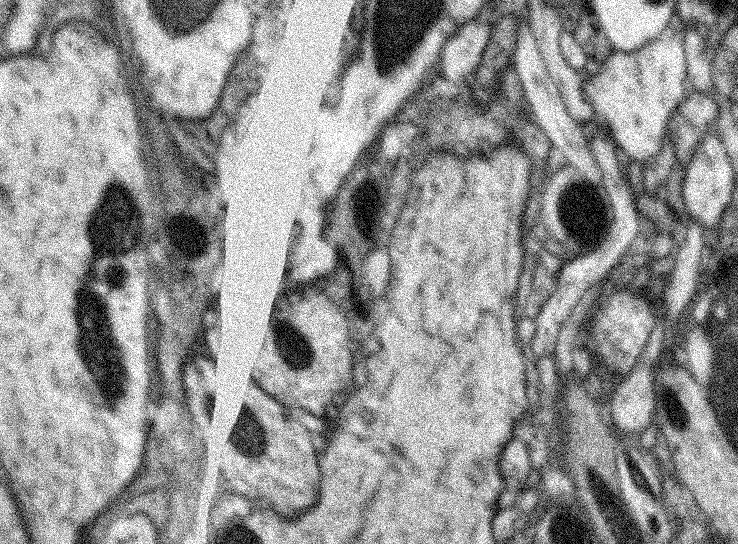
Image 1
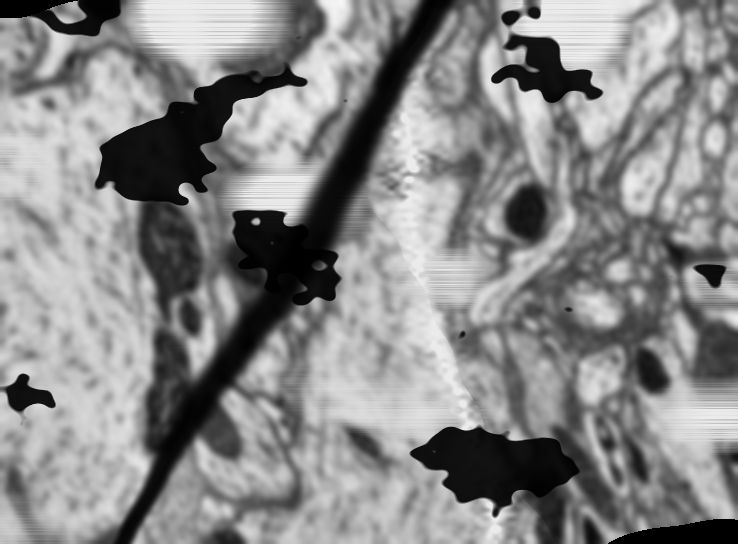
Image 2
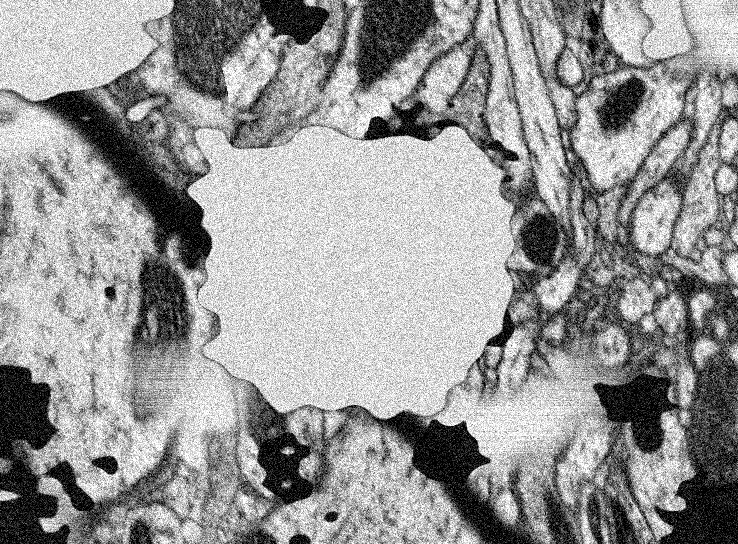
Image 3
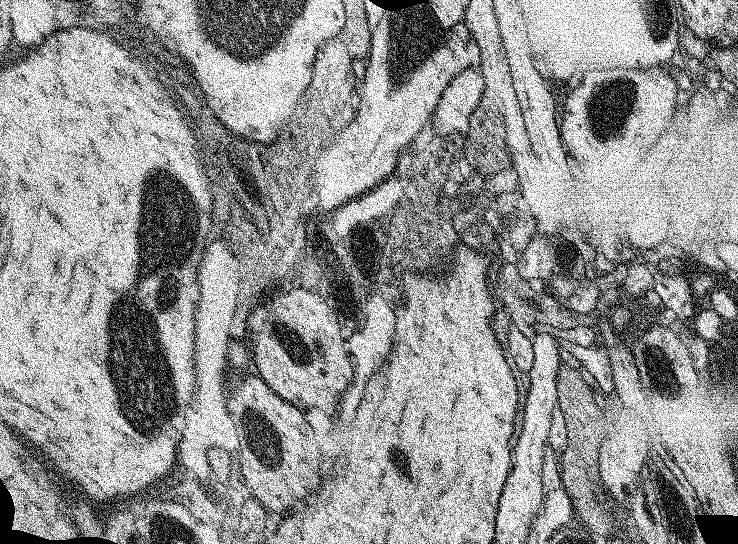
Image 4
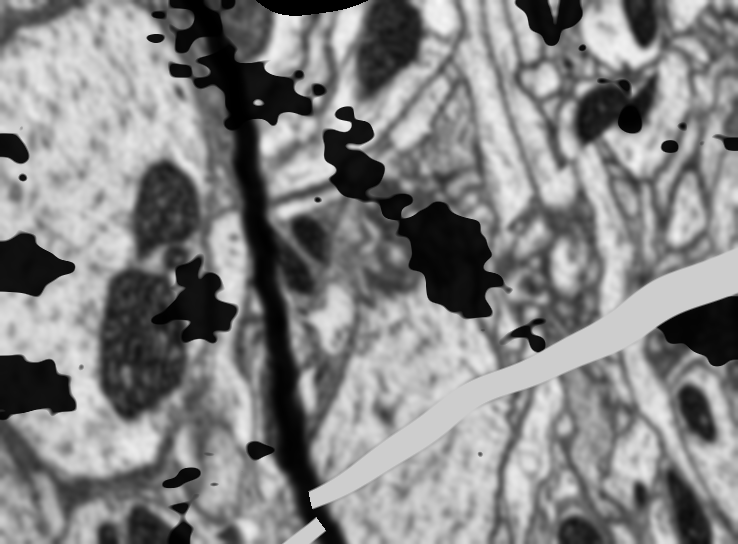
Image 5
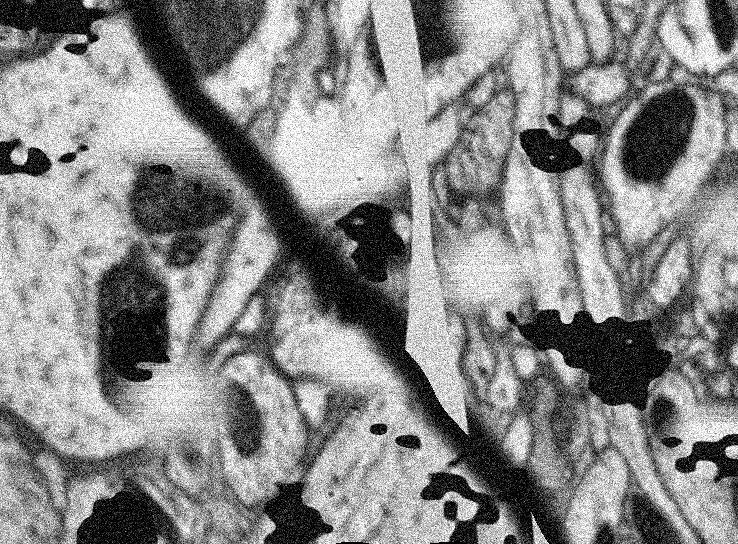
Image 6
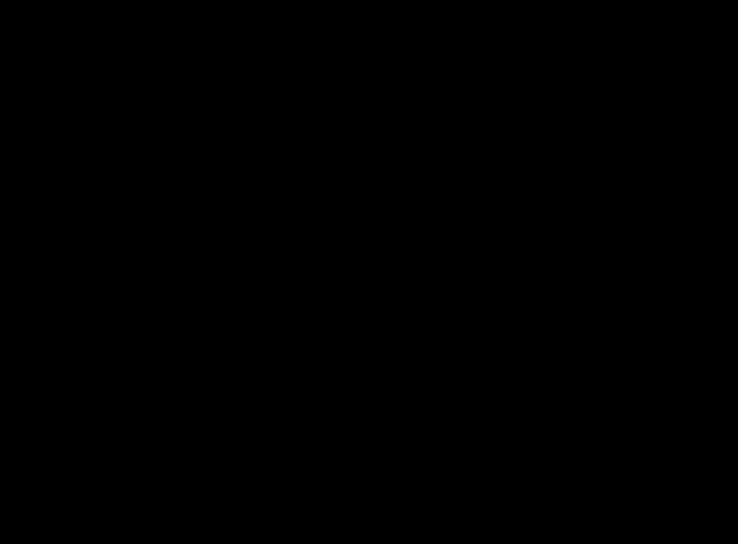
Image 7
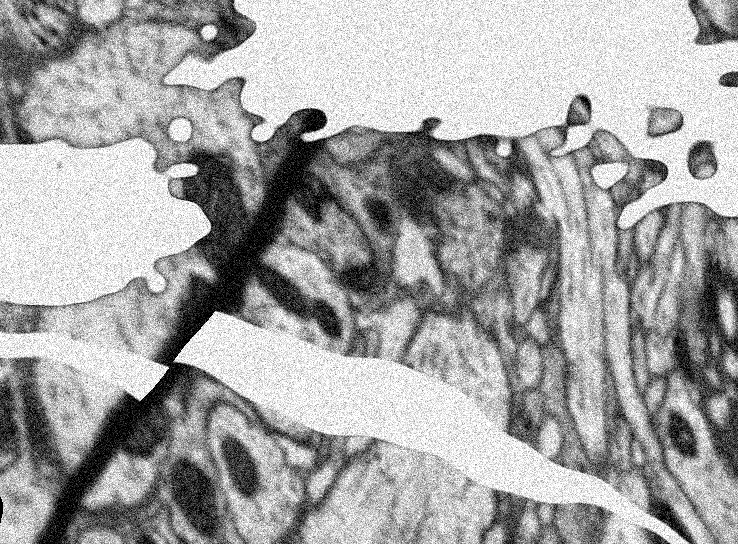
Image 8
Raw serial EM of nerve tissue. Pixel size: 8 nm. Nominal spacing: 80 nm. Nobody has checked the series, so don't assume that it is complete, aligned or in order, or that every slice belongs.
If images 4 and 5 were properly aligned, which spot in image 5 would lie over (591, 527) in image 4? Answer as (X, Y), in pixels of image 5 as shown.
(598, 507)

